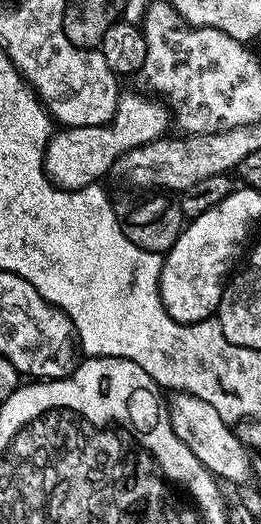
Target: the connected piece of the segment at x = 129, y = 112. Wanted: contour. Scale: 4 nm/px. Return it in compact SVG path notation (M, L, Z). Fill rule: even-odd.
M122 92L117 99L117 110L105 124L58 128L45 146L45 174L49 176L50 181L60 189L82 189L88 185L98 184L102 180L101 176L108 169L112 170L124 153L166 136L168 129L165 128L171 125L170 110L156 96L148 96L144 97L141 93Z

